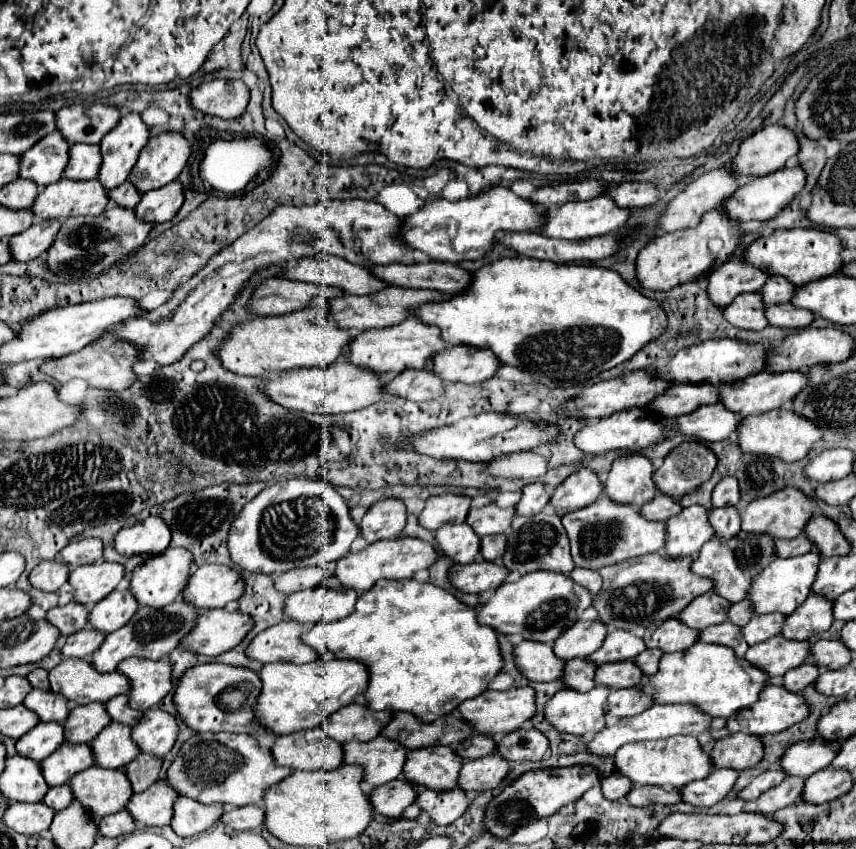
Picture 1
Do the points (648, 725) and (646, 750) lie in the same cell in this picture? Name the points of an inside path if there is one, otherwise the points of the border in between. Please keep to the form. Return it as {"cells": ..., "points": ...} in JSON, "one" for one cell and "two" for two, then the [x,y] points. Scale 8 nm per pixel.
{"cells":"two","points":[[614,758],[615,753],[617,753],[617,751],[627,743],[668,739],[669,737],[674,737],[675,735],[696,736]]}

